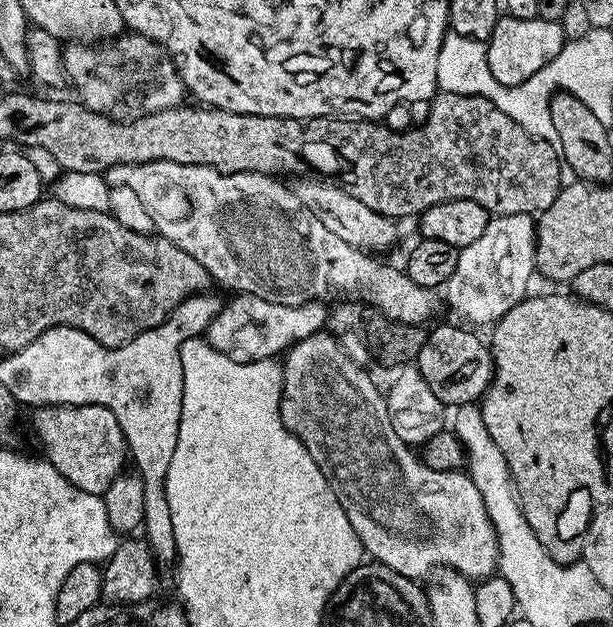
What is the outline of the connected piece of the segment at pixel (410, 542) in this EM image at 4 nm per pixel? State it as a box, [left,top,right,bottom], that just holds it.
[281,334,499,581]

